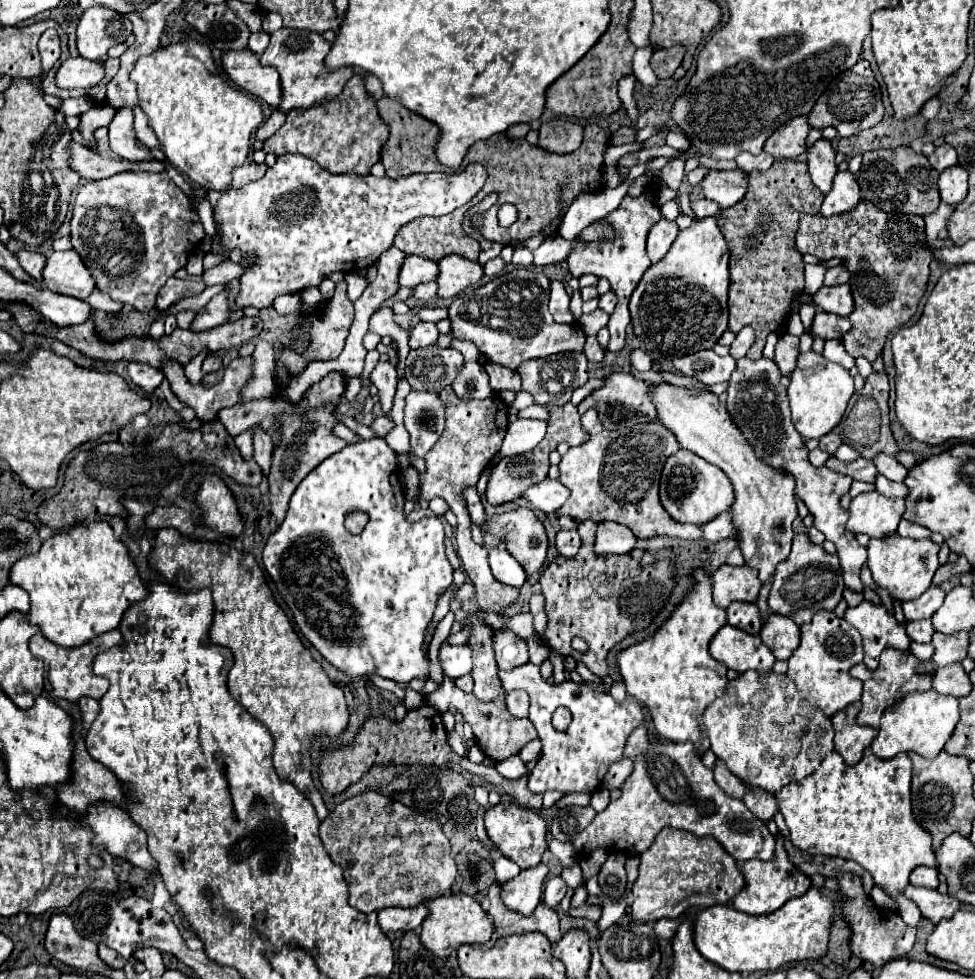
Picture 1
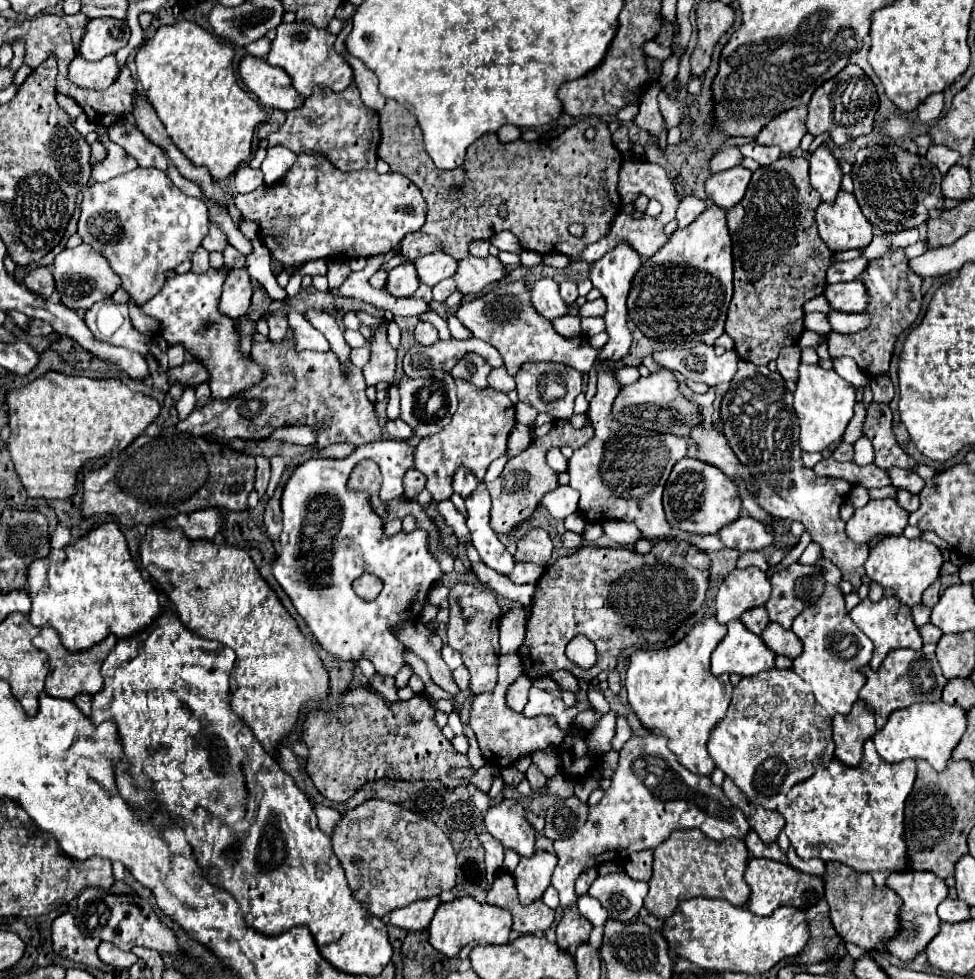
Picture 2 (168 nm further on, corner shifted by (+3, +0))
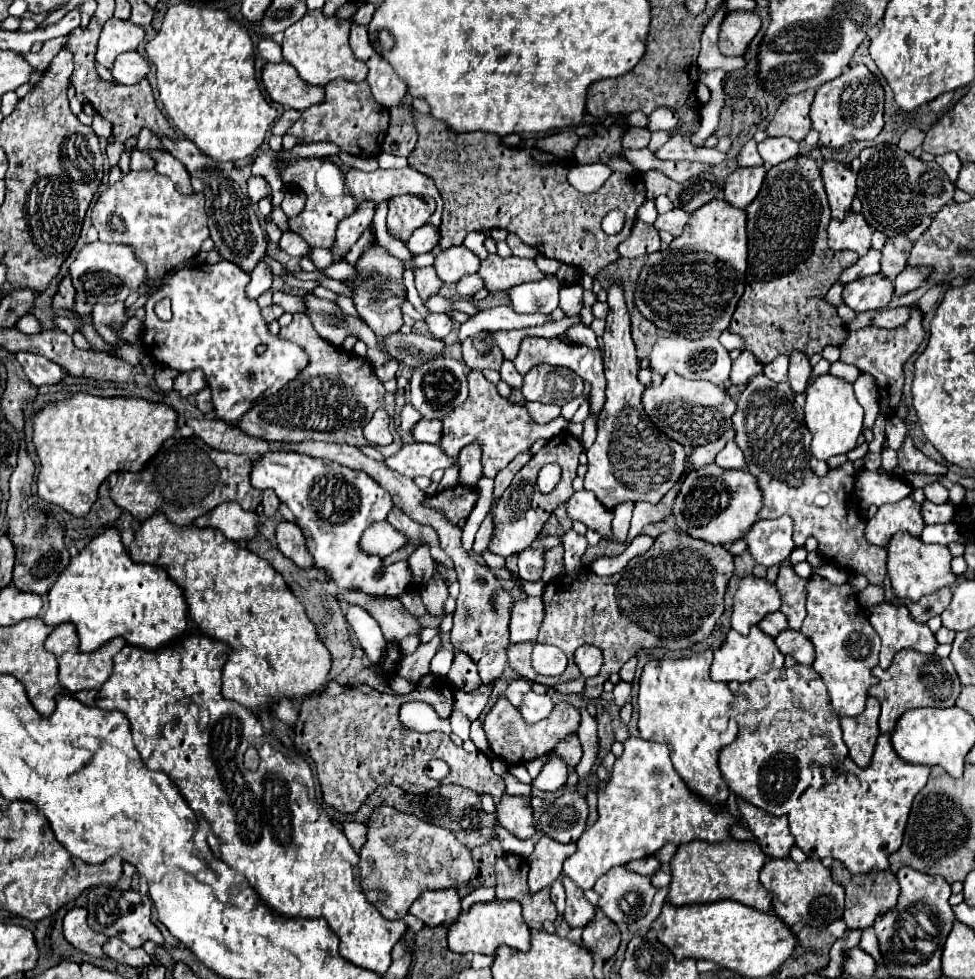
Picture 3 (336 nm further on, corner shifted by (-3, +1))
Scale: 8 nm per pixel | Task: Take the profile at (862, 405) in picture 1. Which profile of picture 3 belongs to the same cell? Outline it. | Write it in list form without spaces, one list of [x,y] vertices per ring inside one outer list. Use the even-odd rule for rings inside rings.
[[[906,436],[900,450],[898,452],[898,466],[902,470],[910,470],[910,472],[918,472],[918,474],[946,474],[946,466],[926,458],[920,450],[914,448],[912,438]]]

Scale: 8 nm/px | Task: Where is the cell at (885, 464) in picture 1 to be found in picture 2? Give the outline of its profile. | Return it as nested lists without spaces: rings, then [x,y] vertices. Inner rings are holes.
[[[894,467],[894,469],[888,469],[888,473],[890,473],[890,479],[892,479],[892,485],[896,485],[896,487],[902,487],[910,493],[920,493],[924,489],[924,479],[918,477],[910,469]]]

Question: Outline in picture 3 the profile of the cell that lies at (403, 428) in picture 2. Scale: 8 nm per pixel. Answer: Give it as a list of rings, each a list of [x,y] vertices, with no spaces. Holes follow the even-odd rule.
[[[420,420],[412,428],[412,436],[416,442],[430,442],[438,444],[438,438],[442,436],[442,422],[430,422],[430,420]]]

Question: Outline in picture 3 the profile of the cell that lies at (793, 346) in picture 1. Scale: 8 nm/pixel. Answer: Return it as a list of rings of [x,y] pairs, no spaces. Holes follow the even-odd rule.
[[[794,352],[794,354],[790,356],[788,382],[790,382],[790,386],[792,386],[792,390],[794,390],[796,394],[800,394],[800,392],[806,390],[810,372],[812,372],[812,366],[810,366],[810,362],[808,362],[808,356],[802,354],[802,352]]]

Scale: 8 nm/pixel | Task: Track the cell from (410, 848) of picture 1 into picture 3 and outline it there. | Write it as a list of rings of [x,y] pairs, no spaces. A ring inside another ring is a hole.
[[[392,806],[374,808],[366,820],[366,842],[358,856],[362,890],[388,920],[402,920],[412,902],[426,890],[446,890],[466,884],[474,870],[470,850],[450,830]]]

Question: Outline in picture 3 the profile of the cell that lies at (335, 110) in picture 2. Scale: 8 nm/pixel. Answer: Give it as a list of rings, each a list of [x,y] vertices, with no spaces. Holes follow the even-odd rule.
[[[332,80],[324,90],[326,90],[324,102],[302,110],[298,122],[294,122],[288,134],[296,136],[304,144],[332,142],[342,152],[348,152],[352,156],[376,158],[380,154],[390,116],[384,106],[378,106],[378,102],[374,102],[368,82],[354,84],[346,80]]]

